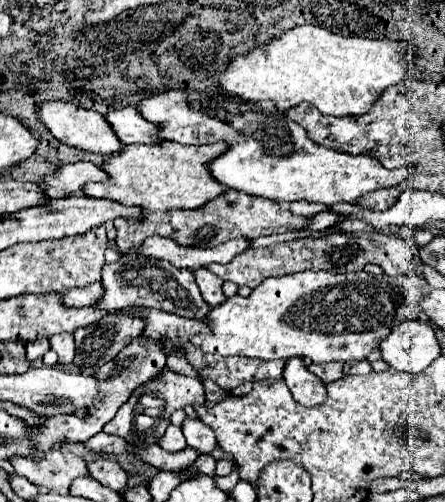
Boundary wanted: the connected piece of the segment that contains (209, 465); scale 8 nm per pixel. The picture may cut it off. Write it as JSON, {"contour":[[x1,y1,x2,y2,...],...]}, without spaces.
{"contour":[[203,454,203,456,199,456,199,458,189,466,189,468,185,468,185,470,183,470,183,474,191,474,191,476,197,476,197,474,215,476,215,474,213,474,213,470,215,470,215,458,213,458,213,456]]}

